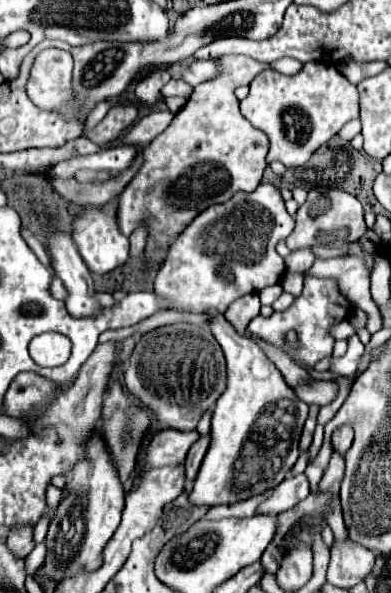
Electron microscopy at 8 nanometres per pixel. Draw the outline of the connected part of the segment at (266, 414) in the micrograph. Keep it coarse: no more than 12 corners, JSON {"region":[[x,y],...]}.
{"region":[[223,313],[227,359],[189,501],[263,495],[299,457],[309,407]]}

